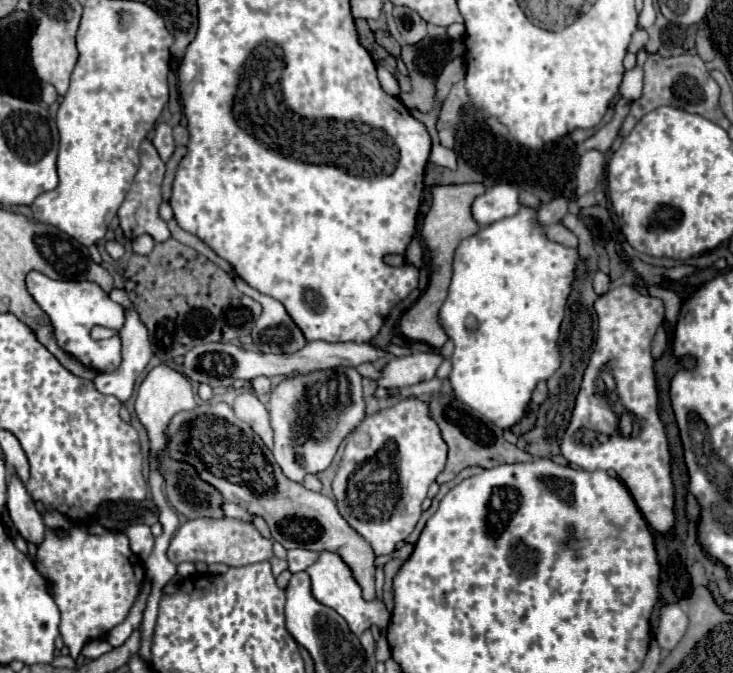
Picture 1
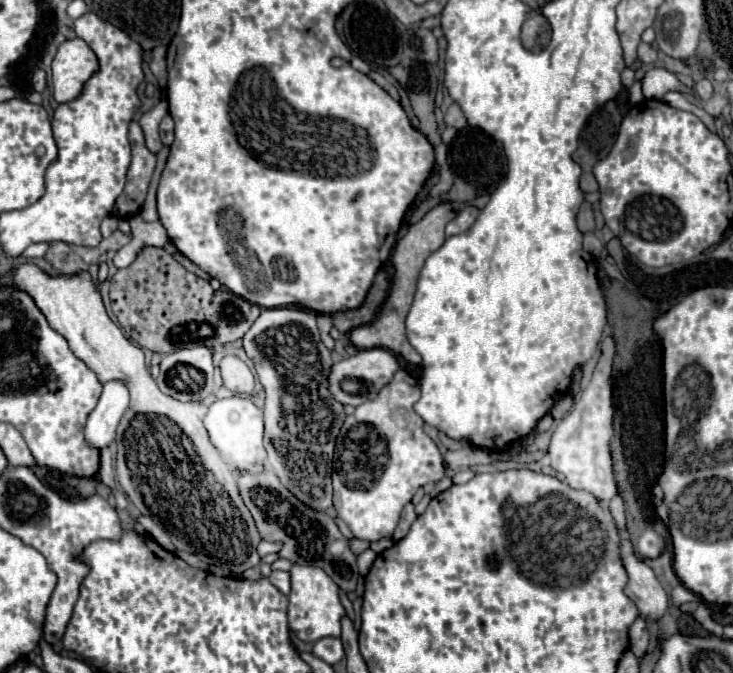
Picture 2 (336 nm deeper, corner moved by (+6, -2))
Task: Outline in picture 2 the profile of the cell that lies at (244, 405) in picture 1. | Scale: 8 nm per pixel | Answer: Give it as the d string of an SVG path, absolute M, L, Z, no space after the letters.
M226 355L220 361L220 373L224 385L230 391L248 391L248 393L254 391L254 375L240 357Z

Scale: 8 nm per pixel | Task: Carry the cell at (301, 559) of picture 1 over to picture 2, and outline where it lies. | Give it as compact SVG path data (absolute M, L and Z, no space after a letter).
M272 571L268 579L270 579L270 583L272 583L280 593L284 593L284 595L290 593L290 575L288 575L286 571Z

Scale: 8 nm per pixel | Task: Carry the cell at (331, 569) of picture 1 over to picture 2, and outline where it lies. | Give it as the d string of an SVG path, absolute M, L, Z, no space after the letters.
M294 565L290 569L292 579L292 591L288 595L288 625L290 631L300 641L318 641L322 637L340 637L340 619L346 615L340 597L338 597L338 585L318 567L304 567Z

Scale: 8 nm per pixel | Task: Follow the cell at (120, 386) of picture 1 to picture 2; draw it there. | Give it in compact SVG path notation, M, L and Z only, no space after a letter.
M106 383L96 409L90 413L84 427L86 445L98 453L110 447L116 437L116 427L120 417L128 407L128 391L122 383Z

